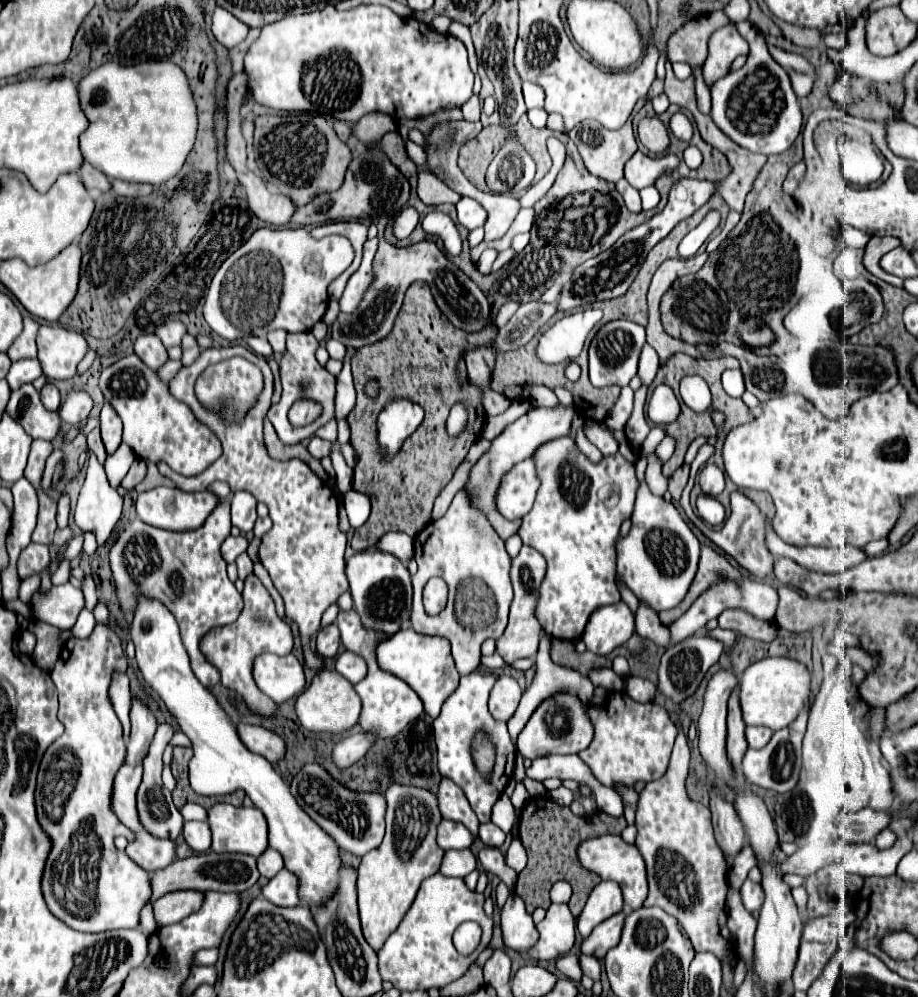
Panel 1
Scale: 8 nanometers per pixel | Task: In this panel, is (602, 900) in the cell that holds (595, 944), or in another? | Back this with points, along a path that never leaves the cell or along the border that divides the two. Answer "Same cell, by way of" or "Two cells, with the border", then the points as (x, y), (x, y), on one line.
Two cells, with the border (583, 938), (589, 937), (595, 926), (604, 922), (607, 918), (626, 910)

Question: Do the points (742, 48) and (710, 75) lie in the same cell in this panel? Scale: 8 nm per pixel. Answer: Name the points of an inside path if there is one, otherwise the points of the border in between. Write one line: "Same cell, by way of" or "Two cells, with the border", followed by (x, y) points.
Same cell, by way of (712, 65)

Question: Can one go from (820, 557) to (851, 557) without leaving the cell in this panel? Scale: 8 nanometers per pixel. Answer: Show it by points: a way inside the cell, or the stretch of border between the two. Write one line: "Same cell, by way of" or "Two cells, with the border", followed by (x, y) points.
Same cell, by way of (835, 566)

